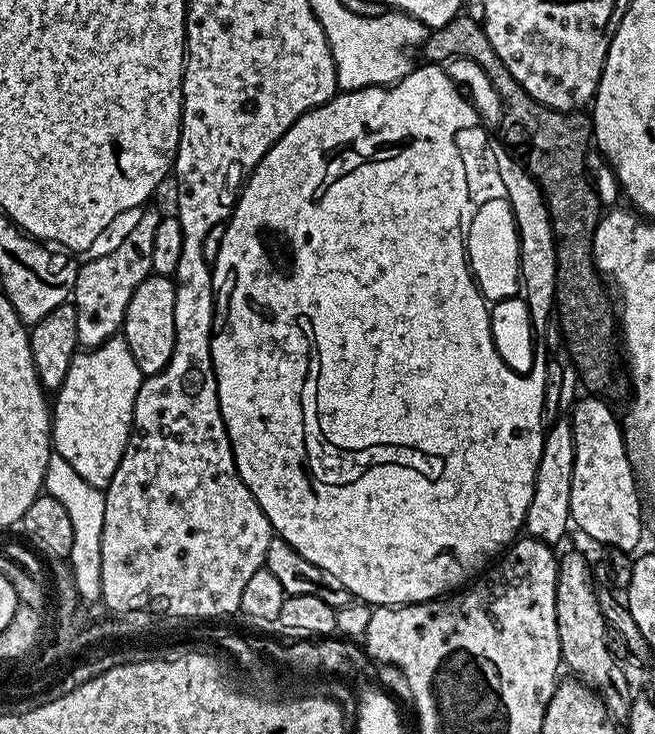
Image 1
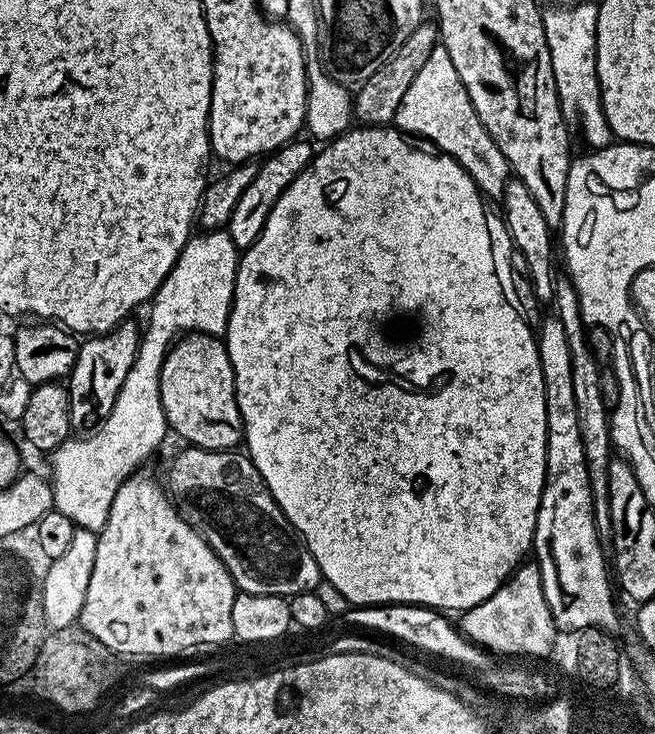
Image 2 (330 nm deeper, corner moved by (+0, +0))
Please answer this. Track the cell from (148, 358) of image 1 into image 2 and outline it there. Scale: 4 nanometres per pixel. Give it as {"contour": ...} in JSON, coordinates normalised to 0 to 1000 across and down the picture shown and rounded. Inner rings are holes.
{"contour":[[[311,452],[276,456],[247,493],[244,546],[258,584],[287,599],[281,602],[289,606],[339,616],[359,612],[371,601],[373,576],[360,546],[357,504],[340,462]]]}

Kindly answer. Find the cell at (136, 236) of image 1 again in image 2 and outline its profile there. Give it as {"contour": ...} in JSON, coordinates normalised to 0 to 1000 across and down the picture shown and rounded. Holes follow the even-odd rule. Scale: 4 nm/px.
{"contour":[[[197,433],[165,452],[136,456],[130,462],[134,465],[118,473],[116,492],[101,515],[111,584],[144,584],[157,575],[162,564],[168,564],[168,559],[174,559],[174,542],[180,542],[180,531],[186,531],[186,520],[192,520],[192,510],[198,510],[198,499],[205,499],[205,488],[214,474],[217,452],[205,437]]]}

